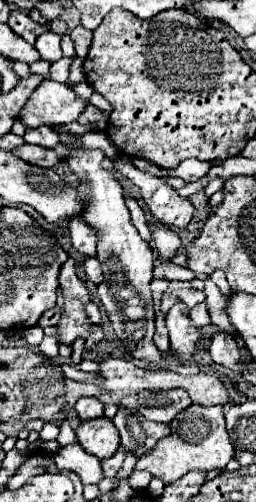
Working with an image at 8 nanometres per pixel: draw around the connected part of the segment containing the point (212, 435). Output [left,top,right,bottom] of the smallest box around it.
[136,404,234,484]

